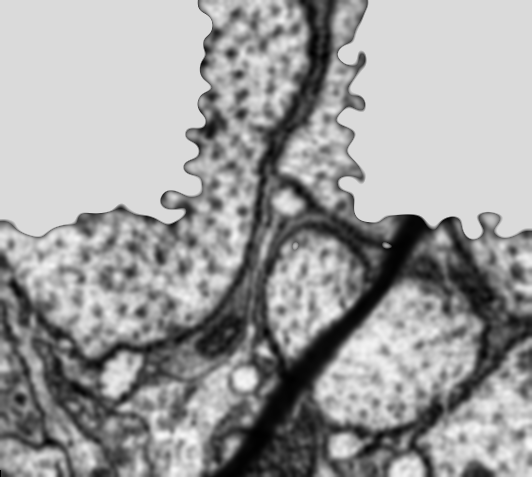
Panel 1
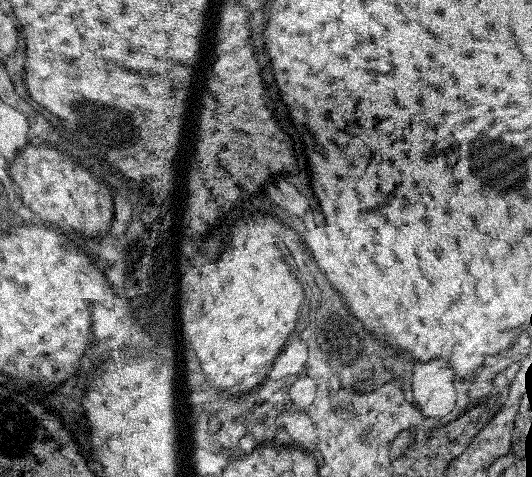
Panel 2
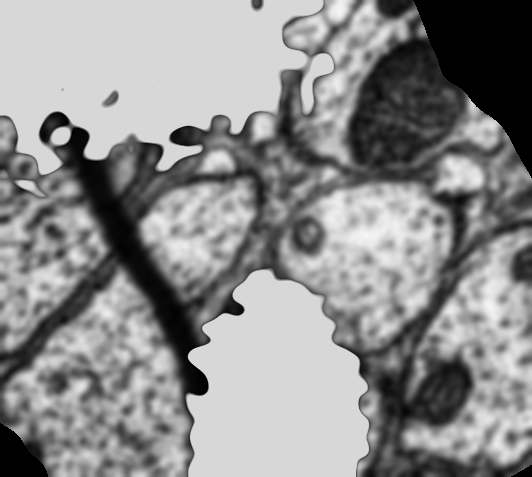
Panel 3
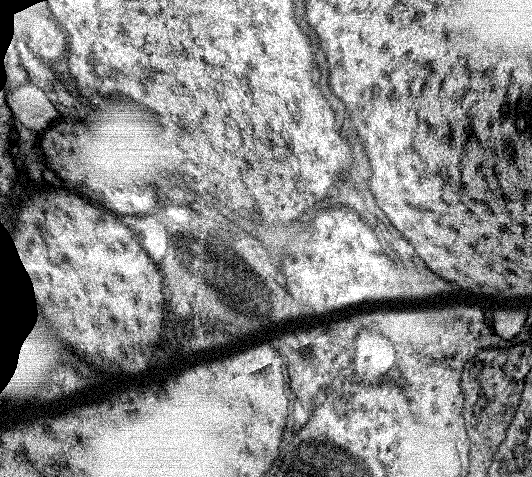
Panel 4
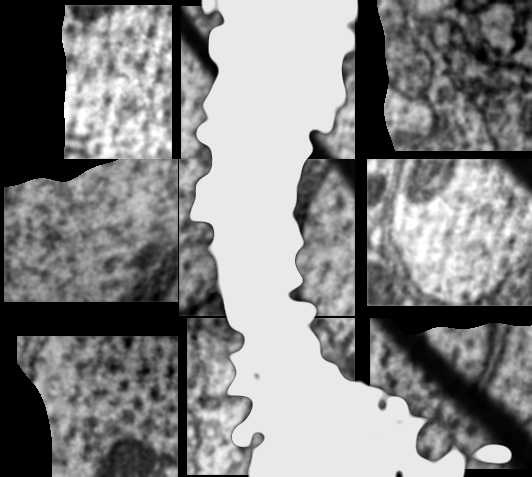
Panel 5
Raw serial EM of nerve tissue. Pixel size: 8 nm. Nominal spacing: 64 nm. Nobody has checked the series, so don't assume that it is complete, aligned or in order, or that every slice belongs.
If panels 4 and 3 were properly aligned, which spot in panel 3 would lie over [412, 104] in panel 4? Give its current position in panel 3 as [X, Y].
[61, 230]

